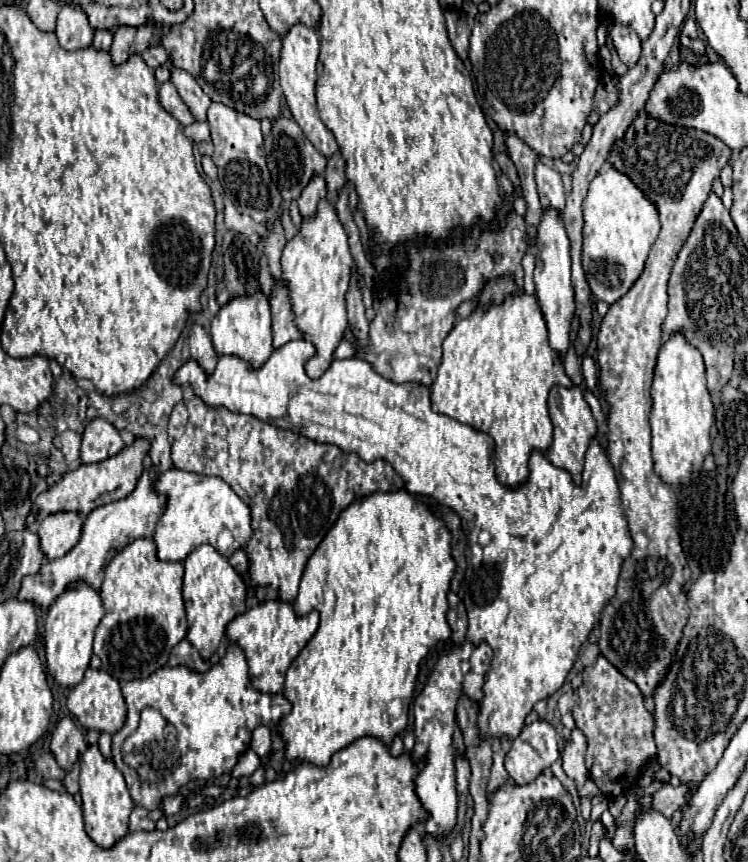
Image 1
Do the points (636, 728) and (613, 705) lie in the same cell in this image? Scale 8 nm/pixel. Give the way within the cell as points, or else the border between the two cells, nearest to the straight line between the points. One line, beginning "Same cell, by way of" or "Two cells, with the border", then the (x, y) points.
Same cell, by way of (624, 715)

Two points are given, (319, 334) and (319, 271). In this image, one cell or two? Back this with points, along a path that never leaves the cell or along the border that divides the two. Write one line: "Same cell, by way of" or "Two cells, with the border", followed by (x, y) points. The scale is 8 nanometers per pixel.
Same cell, by way of (317, 332)

